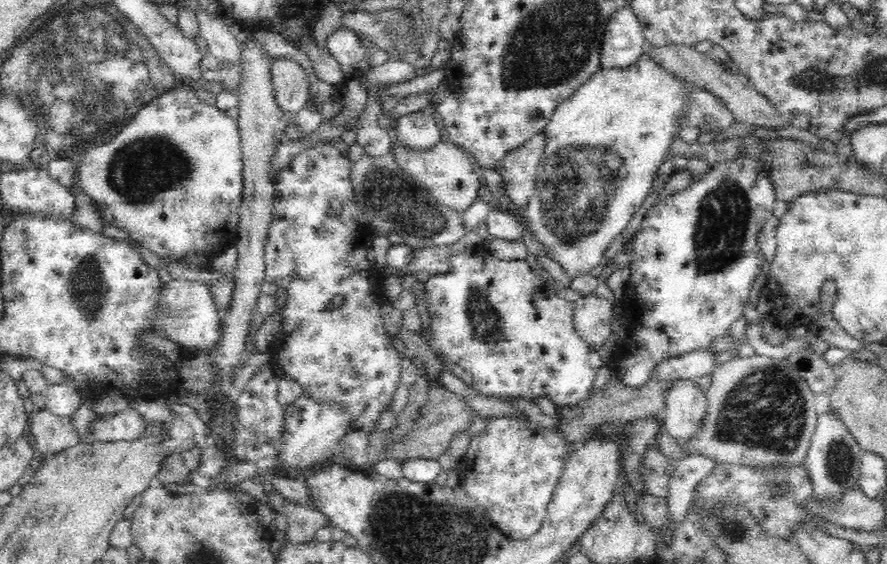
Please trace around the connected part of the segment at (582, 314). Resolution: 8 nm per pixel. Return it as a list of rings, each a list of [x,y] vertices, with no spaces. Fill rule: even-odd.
[[[590,294],[576,300],[576,332],[588,342],[602,345],[612,334],[613,302]]]

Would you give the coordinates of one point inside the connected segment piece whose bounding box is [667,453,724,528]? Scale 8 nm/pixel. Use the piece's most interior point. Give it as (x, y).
(686, 474)

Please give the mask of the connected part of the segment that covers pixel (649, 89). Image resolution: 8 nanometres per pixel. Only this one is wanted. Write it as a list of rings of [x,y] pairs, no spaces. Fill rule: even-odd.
[[[646,46],[644,54],[636,64],[621,69],[602,68],[598,73],[593,74],[588,82],[585,82],[578,90],[574,91],[572,96],[568,96],[568,98],[564,98],[564,102],[560,102],[556,110],[553,110],[552,118],[541,128],[541,136],[544,137],[544,152],[537,171],[535,192],[527,210],[527,219],[530,222],[530,227],[534,229],[536,237],[548,247],[551,256],[562,263],[568,274],[576,274],[577,271],[591,270],[598,266],[604,258],[604,252],[611,247],[616,236],[624,232],[634,213],[641,208],[646,198],[651,194],[658,168],[668,157],[668,146],[670,146],[672,134],[679,130],[673,124],[672,118],[676,114],[676,110],[680,110],[684,106],[684,94],[684,87],[680,82],[676,82],[676,76],[660,67],[650,55],[650,48],[648,49]]]

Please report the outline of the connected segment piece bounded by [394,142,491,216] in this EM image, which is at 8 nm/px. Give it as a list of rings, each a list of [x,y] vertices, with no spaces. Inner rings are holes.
[[[442,142],[426,152],[416,152],[394,145],[400,167],[412,175],[415,181],[424,183],[431,192],[430,197],[441,206],[452,210],[452,213],[463,216],[468,214],[468,210],[472,210],[472,206],[476,206],[476,202],[490,202],[490,194],[485,189],[484,178],[474,163],[474,158],[467,155],[460,146],[453,142]]]

